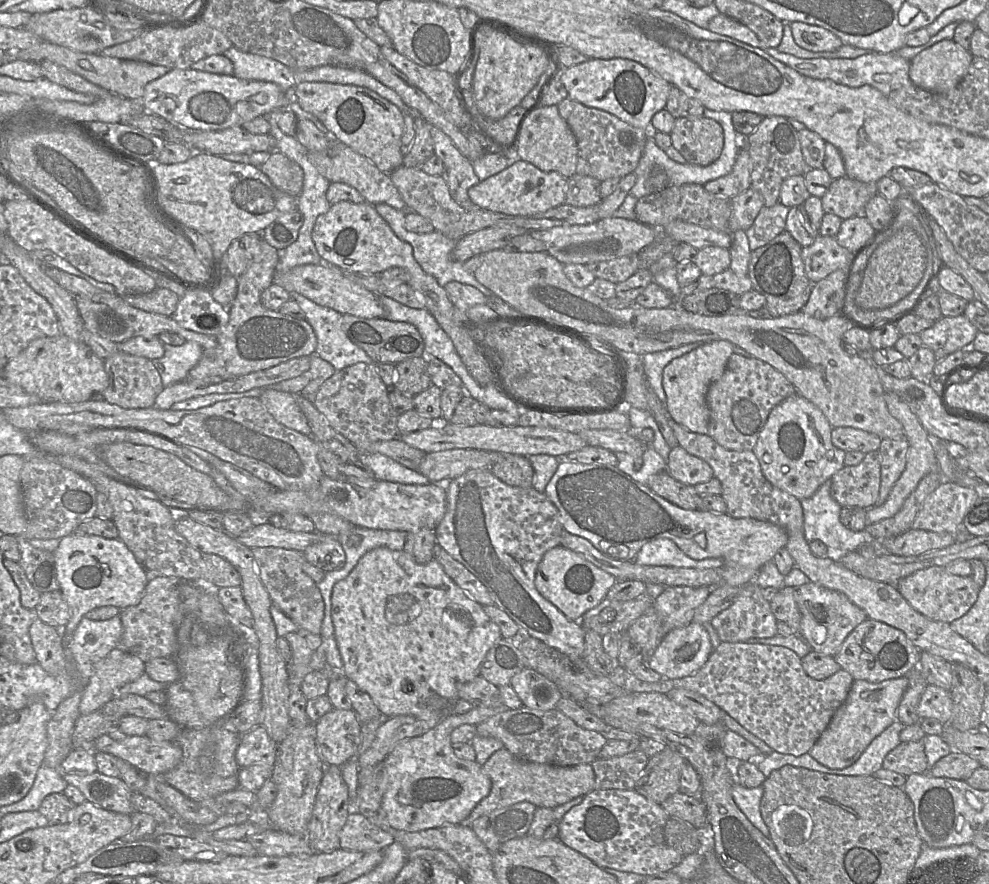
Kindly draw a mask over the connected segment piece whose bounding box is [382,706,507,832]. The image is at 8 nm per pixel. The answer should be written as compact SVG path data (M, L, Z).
M473 707L463 714L446 715L434 728L395 745L382 761L387 788L382 808L391 827L406 832L438 828L446 824L465 824L474 807L491 790L491 780L475 760L458 758L450 739L451 732L463 724L478 725L505 710L499 707Z

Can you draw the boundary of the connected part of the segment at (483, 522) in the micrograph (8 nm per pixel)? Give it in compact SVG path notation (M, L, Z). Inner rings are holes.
M471 469L445 483L446 512L435 529L437 544L455 560L463 564L486 587L493 604L504 611L531 638L571 657L582 657L584 652L584 628L579 621L567 619L535 588L534 579L538 564L544 554L560 546L563 528L555 505L544 493L533 487L513 487L499 480L490 469Z

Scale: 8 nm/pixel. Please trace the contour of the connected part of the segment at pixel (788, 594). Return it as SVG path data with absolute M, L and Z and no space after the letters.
M783 586L770 601L777 624L777 635L799 635L801 614L795 601L794 587Z

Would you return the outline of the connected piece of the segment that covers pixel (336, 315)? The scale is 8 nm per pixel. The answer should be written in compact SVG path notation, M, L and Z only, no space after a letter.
M290 293L305 313L305 319L317 337L315 355L329 362L337 371L359 362L375 364L355 345L343 329L343 314L321 306L299 293Z

